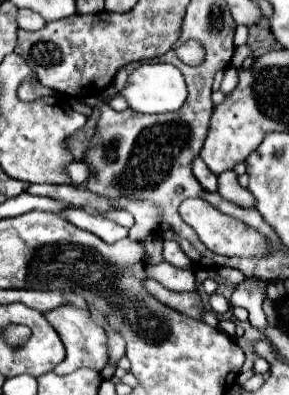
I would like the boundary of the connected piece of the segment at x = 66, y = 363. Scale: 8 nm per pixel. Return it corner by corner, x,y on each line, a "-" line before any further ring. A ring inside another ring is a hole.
63,305
55,311
45,313
45,317
57,329
57,333
67,349
67,357
53,369
57,375
69,375
81,367
89,367
95,371
101,371
105,367
105,363
107,363
107,335
101,327
95,325
89,311
79,309
75,305

